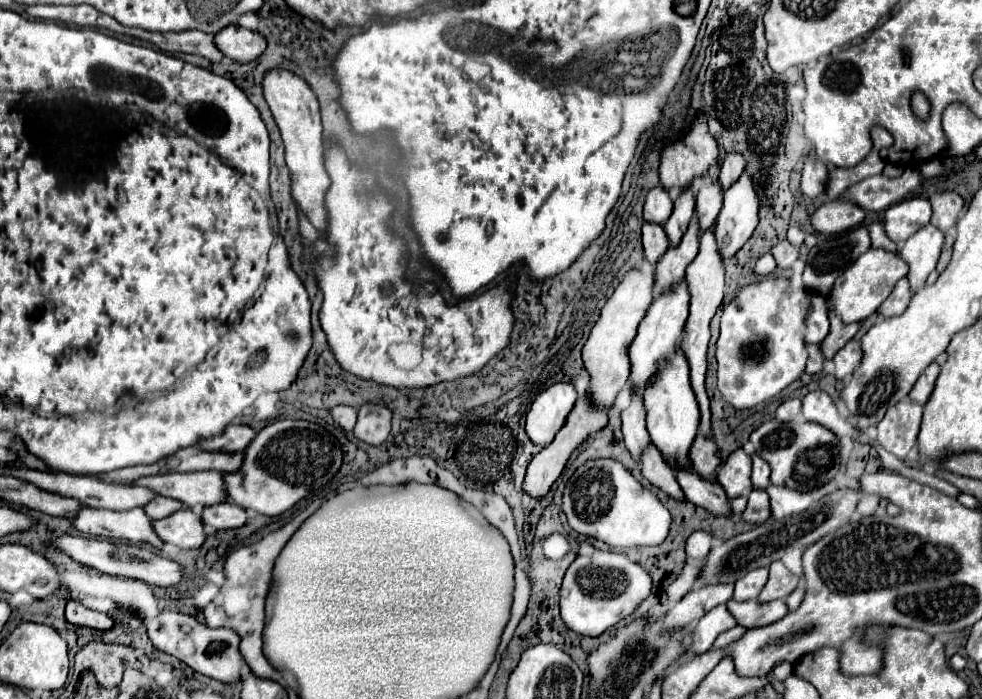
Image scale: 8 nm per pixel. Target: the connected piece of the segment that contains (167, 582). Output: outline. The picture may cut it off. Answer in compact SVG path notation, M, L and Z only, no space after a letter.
M59 536L59 538L51 538L47 542L49 546L55 546L57 550L61 550L63 554L71 556L73 560L77 560L83 566L95 568L101 574L109 574L109 576L121 576L121 578L131 578L131 580L141 580L153 586L175 586L183 580L185 570L181 564L177 564L175 560L163 558L147 548L139 548L135 544L113 544L109 540L97 540L97 538L77 538L77 536Z

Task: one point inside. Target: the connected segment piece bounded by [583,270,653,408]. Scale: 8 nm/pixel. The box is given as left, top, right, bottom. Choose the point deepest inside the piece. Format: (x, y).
(606, 355)

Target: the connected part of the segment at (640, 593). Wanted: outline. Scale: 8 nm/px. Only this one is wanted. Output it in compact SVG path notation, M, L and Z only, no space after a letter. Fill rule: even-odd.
M595 550L593 556L577 556L567 568L561 586L561 618L581 636L601 636L621 618L629 616L651 592L651 576L621 552Z

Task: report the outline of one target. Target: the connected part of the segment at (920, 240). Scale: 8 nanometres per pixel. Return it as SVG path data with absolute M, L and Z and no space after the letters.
M927 224L919 232L915 232L899 252L901 258L909 264L909 282L913 282L913 292L917 292L921 286L925 286L925 278L931 270L935 270L935 264L939 260L941 248L943 248L945 234Z

